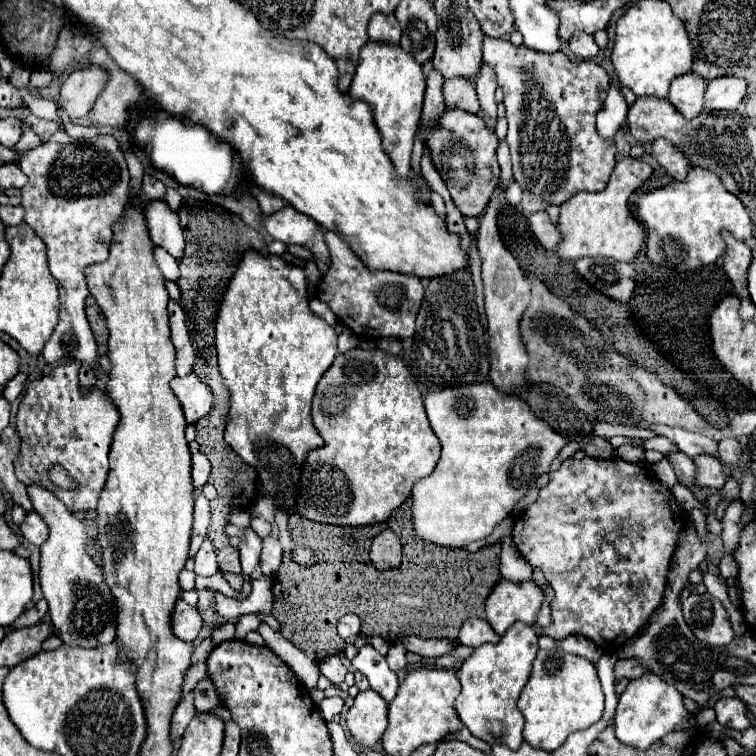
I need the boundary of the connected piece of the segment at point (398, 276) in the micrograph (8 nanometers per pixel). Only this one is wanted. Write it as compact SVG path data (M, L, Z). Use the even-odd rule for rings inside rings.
M326 231L324 241L328 245L332 265L320 281L316 297L324 301L334 311L334 315L358 337L412 337L414 319L424 297L424 287L420 279L416 275L406 275L398 271L370 271L350 249L350 245L344 243L334 231Z

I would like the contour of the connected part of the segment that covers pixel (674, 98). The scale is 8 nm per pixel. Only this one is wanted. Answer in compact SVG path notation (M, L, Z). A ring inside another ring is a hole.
M684 73L672 81L668 101L686 119L694 119L704 111L704 89L706 89L706 79L694 73Z

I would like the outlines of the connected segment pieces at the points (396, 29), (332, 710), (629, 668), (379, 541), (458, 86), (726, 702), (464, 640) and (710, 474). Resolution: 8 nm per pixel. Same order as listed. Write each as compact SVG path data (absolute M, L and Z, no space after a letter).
M376 13L372 19L370 19L370 25L368 25L368 35L370 35L370 41L376 41L376 43L400 43L400 23L396 23L394 15L382 15L382 13Z
M328 697L328 699L324 699L324 701L318 705L318 709L320 709L320 715L324 717L324 721L330 723L334 715L342 713L342 709L344 709L344 699L340 699L340 697Z
M632 659L616 661L616 665L614 665L614 683L618 683L620 679L636 679L642 673L644 673L644 667L640 667L640 663L636 663Z
M386 529L374 537L372 561L378 561L382 565L382 563L400 563L400 559L402 559L402 543L398 535Z
M464 79L446 81L442 97L444 97L446 109L462 109L468 113L478 113L478 109L480 109L474 83L464 83Z
M722 697L716 701L714 705L716 711L716 721L724 727L736 729L736 731L744 731L748 729L752 723L746 717L746 703L738 697Z
M482 619L464 621L464 625L460 629L460 637L458 637L458 641L468 647L480 647L484 643L498 643L498 639L500 637L494 633L490 623L482 621Z
M698 455L694 459L694 465L696 465L696 483L700 487L720 489L722 483L726 481L726 475L722 473L722 465L718 463L716 457L712 457L712 455Z

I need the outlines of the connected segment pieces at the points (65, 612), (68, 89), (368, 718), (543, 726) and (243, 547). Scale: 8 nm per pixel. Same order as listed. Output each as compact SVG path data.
M30 483L28 495L32 499L34 511L40 513L50 529L50 537L40 547L40 583L48 602L54 635L66 645L78 647L98 647L112 643L116 639L116 599L104 579L102 569L86 551L88 527L40 483Z
M98 67L76 69L62 83L58 107L70 119L82 119L92 109L100 87L104 87L104 71L100 71Z
M374 689L358 693L346 715L346 725L352 737L364 747L372 747L376 741L380 741L388 727L386 711L388 703L380 699Z
M540 649L530 679L518 699L518 709L524 715L524 741L532 743L534 749L554 751L570 733L584 731L604 713L604 693L596 667L580 655L564 653L562 649Z
M246 529L238 551L240 551L240 563L244 575L252 575L252 571L260 565L260 553L262 553L262 541L256 537L252 529Z

